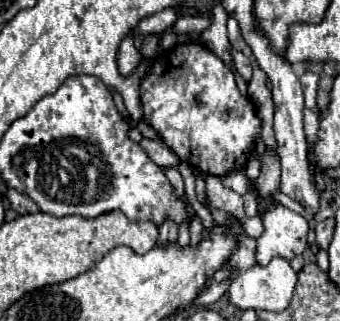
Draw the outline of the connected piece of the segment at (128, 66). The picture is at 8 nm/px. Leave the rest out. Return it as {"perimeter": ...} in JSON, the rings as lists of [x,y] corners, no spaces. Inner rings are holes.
{"perimeter":[[[126,36],[124,42],[120,44],[120,52],[118,52],[118,72],[122,76],[130,76],[136,72],[140,62],[142,62],[142,56],[134,46],[132,36]]]}

